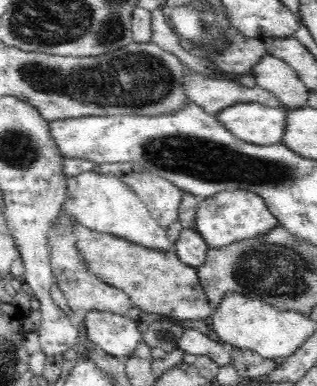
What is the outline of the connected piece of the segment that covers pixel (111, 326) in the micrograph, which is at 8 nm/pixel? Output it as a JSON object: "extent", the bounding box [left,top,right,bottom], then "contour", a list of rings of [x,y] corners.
{"extent":[80,311,144,359],"contour":[[[90,311],[80,316],[84,320],[88,339],[97,348],[104,350],[108,355],[121,359],[130,358],[135,354],[140,342],[144,342],[144,334],[138,328],[138,321],[128,316],[111,312]]]}

